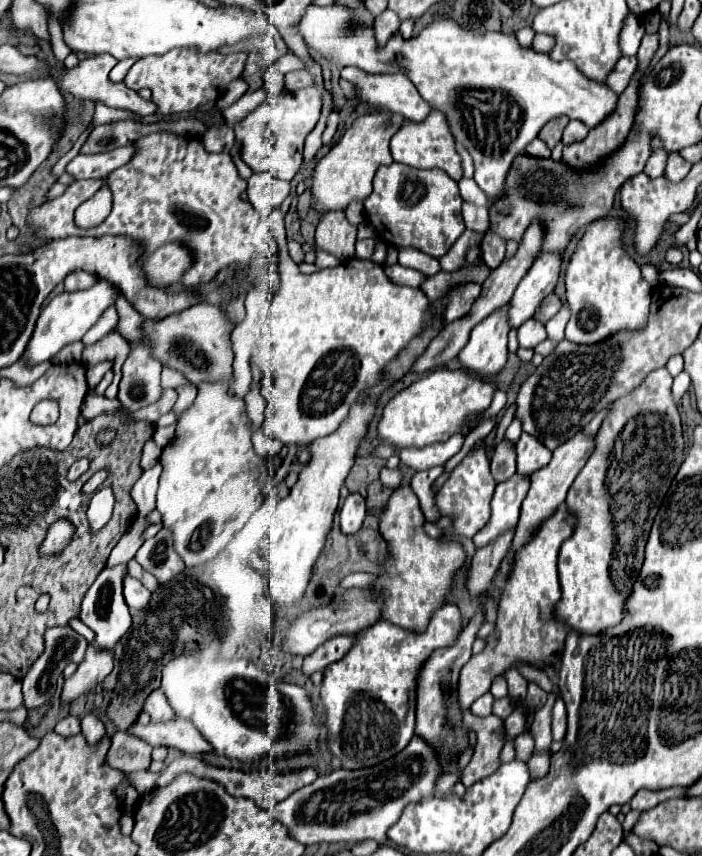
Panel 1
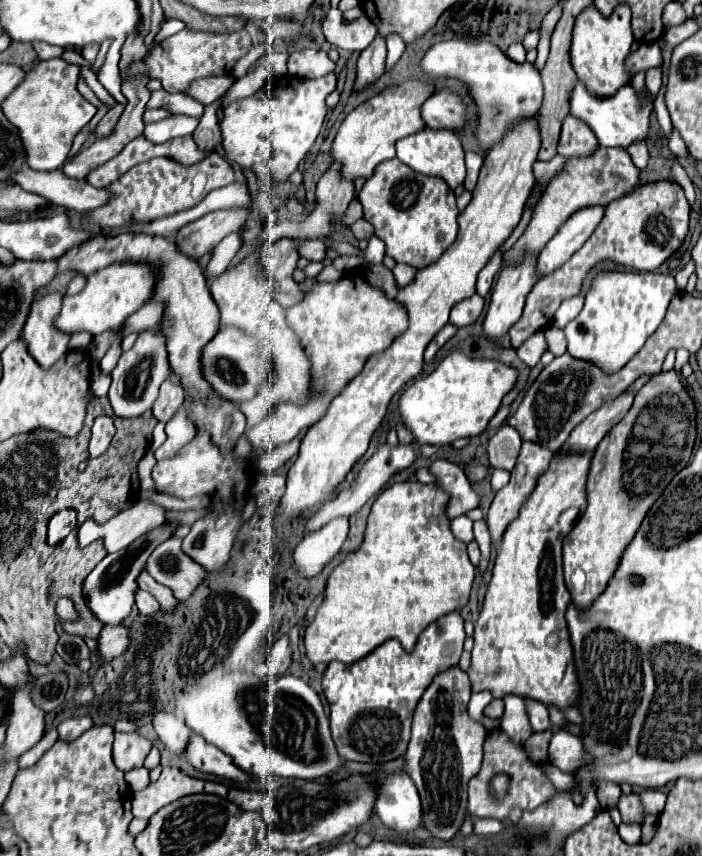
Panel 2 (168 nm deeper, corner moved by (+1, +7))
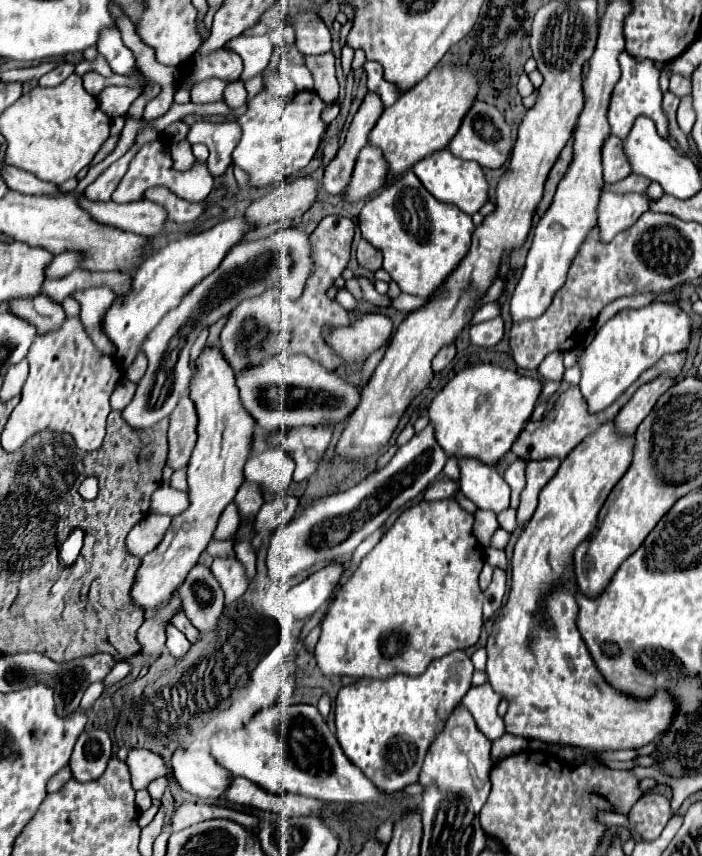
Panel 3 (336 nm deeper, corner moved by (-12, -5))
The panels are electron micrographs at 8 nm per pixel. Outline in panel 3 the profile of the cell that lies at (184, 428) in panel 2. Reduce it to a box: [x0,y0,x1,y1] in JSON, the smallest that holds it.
[170,467,187,491]

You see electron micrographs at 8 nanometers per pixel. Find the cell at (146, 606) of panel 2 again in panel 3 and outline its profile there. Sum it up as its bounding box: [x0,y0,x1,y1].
[166,622,190,658]

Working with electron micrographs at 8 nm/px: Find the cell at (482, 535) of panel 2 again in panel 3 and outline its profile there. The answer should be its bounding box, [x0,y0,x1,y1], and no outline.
[484,568,506,618]

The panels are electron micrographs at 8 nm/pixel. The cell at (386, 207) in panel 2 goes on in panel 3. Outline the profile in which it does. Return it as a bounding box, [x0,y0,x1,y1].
[360,170,474,298]

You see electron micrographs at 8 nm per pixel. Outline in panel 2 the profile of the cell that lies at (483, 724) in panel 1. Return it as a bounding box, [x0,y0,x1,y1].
[469,730,557,828]

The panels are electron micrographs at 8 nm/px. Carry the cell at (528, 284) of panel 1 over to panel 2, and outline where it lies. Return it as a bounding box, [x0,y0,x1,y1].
[537,204,605,278]

